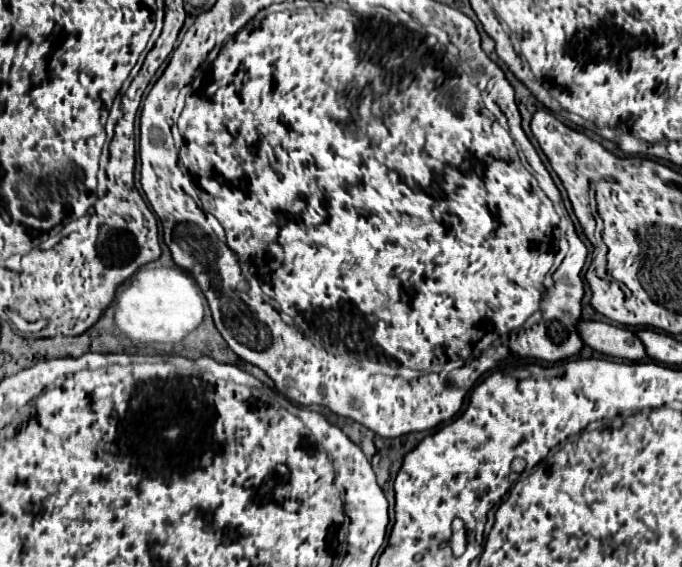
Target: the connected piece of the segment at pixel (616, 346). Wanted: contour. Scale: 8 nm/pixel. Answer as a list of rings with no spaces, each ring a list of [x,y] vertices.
[[[580,319],[576,323],[576,329],[580,333],[582,343],[602,355],[618,357],[626,361],[646,359],[644,345],[628,329],[622,329],[610,323],[602,323],[602,321],[586,321],[586,319]]]

